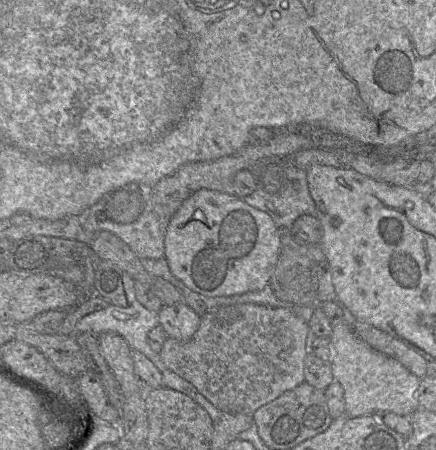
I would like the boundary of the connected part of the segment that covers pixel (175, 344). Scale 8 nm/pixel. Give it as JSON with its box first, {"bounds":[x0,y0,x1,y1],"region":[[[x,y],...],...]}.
{"bounds":[159,303,308,415],"region":[[[253,303],[234,304],[218,307],[201,316],[197,331],[188,341],[179,341],[172,337],[167,337],[164,341],[161,351],[159,352],[159,355],[164,365],[169,370],[191,383],[200,394],[202,394],[215,408],[221,412],[252,415],[261,406],[275,400],[286,391],[294,389],[304,382],[304,360],[306,357],[305,346],[308,331],[308,323],[296,316],[287,308],[269,307]]]}

